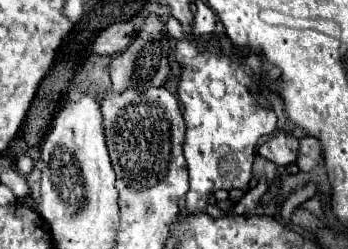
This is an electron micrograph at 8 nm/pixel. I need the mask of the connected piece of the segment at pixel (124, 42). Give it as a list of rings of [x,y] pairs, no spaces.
[[[117,22],[117,24],[107,26],[93,40],[89,56],[93,56],[93,54],[95,56],[113,56],[113,54],[125,50],[131,42],[131,34],[133,34],[131,22]]]

